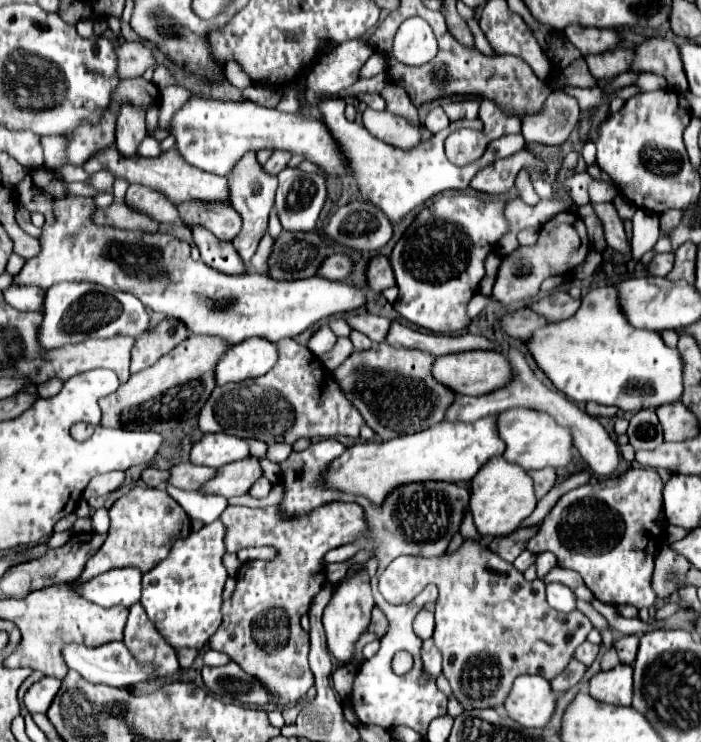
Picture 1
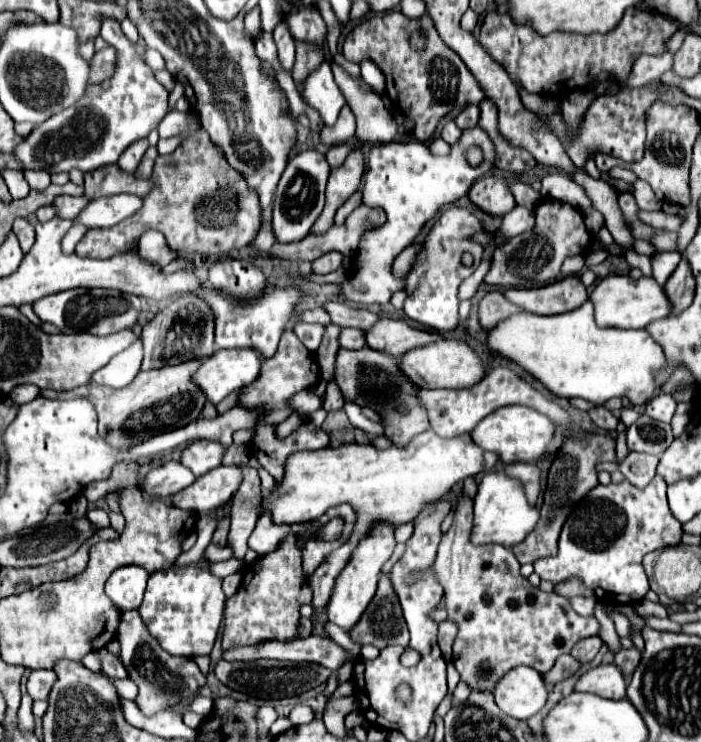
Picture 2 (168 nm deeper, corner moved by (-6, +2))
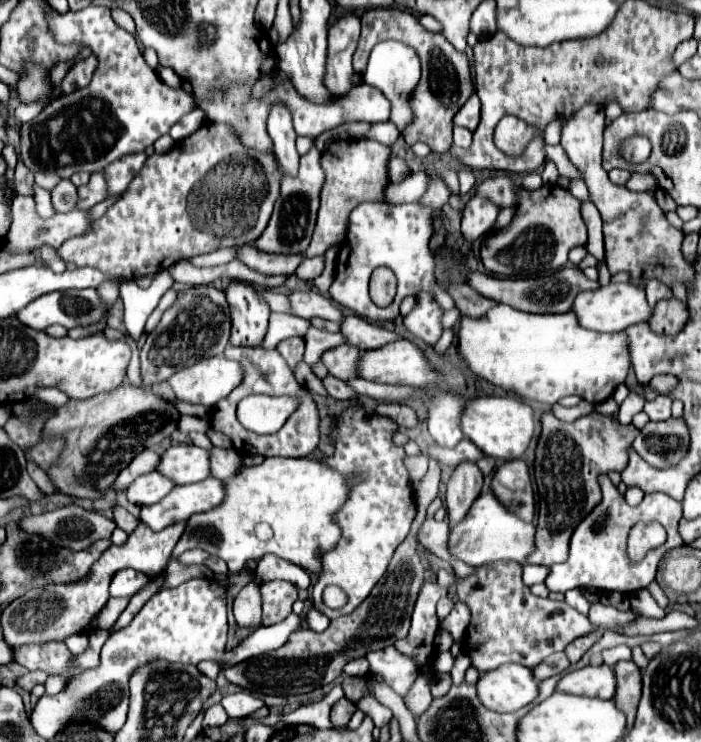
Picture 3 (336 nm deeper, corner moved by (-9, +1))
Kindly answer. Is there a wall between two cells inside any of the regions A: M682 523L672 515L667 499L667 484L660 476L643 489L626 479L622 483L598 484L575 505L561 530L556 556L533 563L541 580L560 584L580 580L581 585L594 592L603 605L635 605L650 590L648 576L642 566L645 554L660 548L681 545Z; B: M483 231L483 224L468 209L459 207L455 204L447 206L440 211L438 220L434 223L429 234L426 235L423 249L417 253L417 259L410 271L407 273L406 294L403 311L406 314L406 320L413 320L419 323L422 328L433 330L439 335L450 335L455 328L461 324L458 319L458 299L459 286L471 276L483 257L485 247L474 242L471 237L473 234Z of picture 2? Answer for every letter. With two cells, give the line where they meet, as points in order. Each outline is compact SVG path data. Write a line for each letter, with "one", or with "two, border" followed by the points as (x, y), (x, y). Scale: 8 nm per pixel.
A: one
B: one

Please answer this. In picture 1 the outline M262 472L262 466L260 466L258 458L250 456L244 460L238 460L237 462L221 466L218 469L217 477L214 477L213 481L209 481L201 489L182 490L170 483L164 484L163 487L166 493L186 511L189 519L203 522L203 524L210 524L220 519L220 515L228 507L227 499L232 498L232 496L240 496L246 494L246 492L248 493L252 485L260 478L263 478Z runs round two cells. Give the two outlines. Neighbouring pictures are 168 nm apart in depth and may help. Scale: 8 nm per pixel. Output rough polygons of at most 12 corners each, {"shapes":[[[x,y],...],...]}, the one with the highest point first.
{"shapes":[[[250,456],[218,469],[201,491],[227,499],[246,494],[263,478]],[[170,483],[164,489],[189,519],[210,524],[228,507],[227,498]]]}

